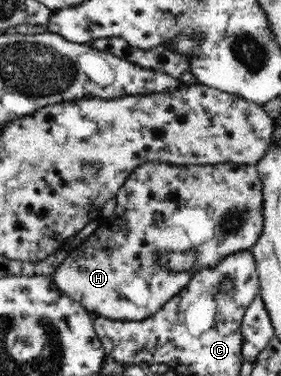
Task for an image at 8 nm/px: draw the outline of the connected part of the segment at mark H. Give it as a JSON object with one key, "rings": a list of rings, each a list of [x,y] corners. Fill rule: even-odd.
{"rings":[[[145,162],[135,168],[116,195],[116,210],[112,216],[106,217],[99,228],[87,237],[61,261],[52,273],[55,286],[87,311],[97,316],[115,321],[144,321],[158,313],[171,298],[178,295],[191,281],[191,274],[207,267],[215,267],[224,257],[243,250],[251,249],[263,231],[264,217],[262,214],[263,192],[262,181],[256,165],[234,164],[223,162],[213,165],[177,166],[167,162]]]}

